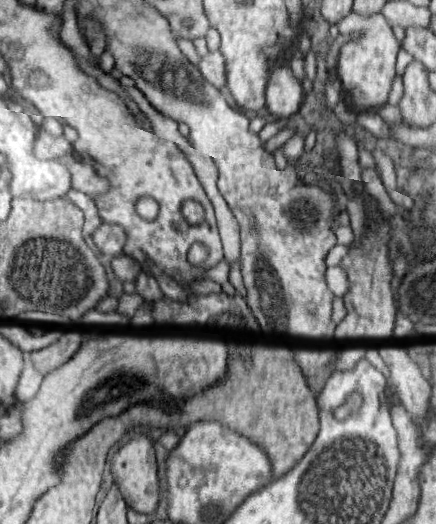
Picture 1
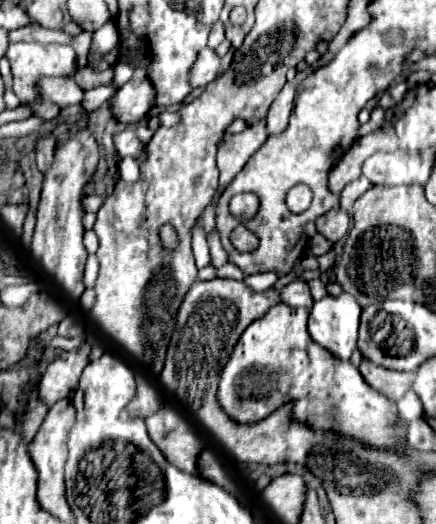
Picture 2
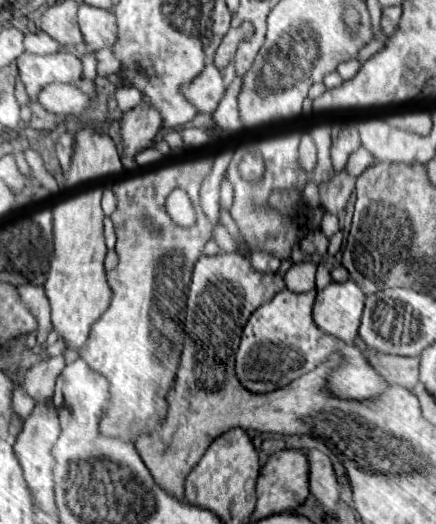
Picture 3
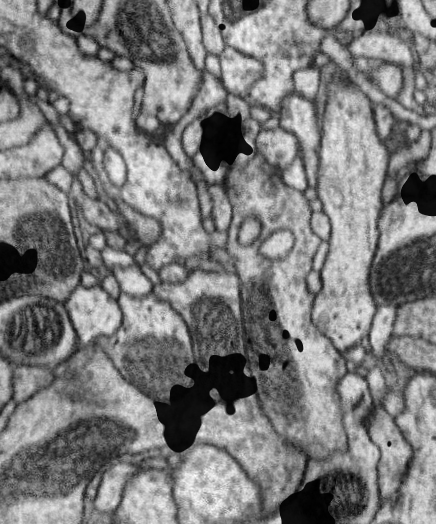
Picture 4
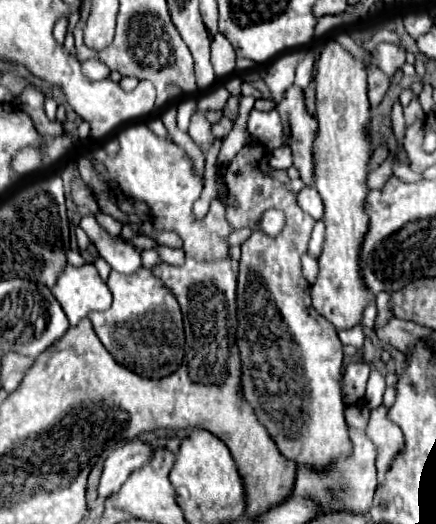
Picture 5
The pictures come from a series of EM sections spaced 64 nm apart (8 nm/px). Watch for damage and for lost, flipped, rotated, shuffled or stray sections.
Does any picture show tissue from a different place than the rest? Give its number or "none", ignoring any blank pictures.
none

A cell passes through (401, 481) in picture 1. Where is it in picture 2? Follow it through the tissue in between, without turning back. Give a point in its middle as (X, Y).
(47, 450)

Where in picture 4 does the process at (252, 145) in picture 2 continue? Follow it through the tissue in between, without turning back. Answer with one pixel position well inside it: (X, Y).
(193, 138)

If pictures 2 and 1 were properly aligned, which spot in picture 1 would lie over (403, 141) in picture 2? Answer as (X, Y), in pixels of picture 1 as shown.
(29, 157)

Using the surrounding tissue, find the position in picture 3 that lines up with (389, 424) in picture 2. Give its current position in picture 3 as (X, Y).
(399, 403)

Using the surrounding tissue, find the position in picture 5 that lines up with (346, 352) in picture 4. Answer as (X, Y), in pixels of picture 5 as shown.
(347, 339)

